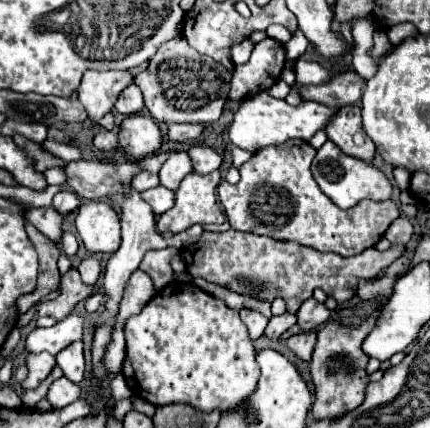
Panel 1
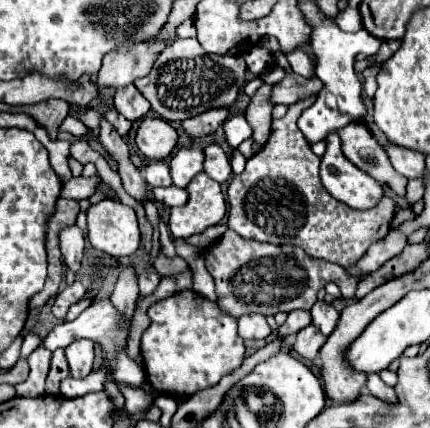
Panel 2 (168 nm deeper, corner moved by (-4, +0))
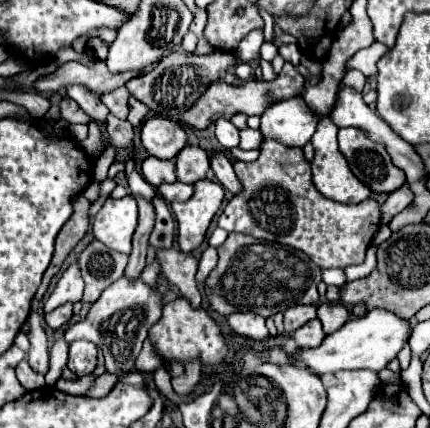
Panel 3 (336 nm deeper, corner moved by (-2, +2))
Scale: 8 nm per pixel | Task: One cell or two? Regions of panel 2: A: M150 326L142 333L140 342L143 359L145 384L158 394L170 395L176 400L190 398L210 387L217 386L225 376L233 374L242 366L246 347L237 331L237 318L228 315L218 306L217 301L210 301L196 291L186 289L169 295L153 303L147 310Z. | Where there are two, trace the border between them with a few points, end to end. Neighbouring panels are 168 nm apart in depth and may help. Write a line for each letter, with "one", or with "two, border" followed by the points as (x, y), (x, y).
A: one

